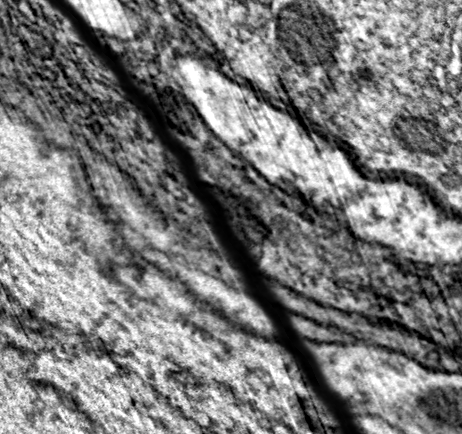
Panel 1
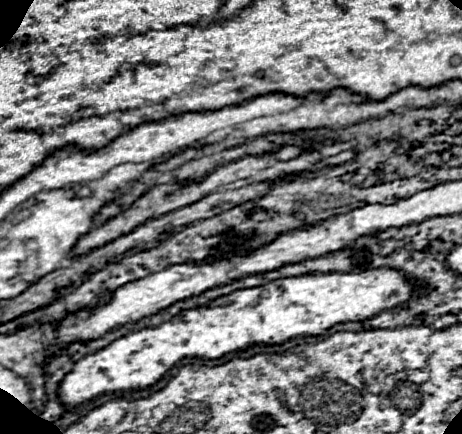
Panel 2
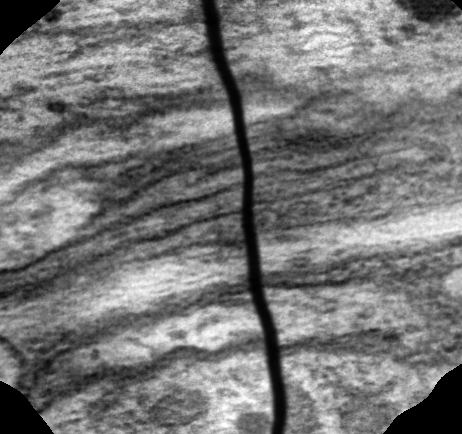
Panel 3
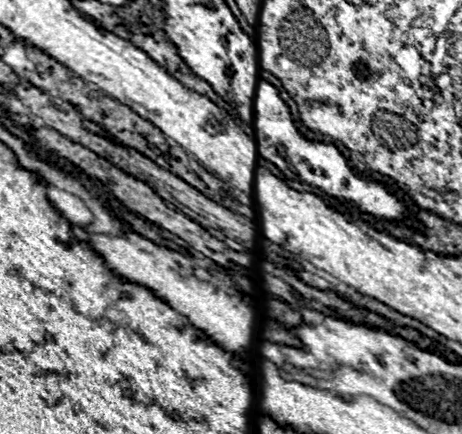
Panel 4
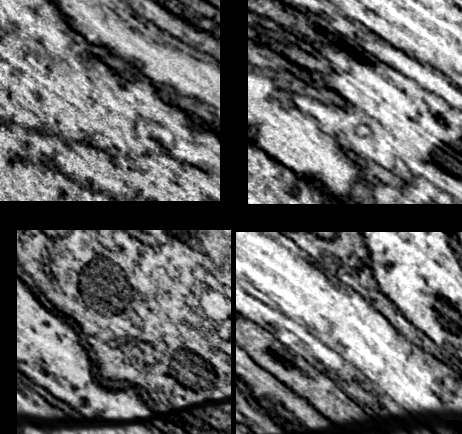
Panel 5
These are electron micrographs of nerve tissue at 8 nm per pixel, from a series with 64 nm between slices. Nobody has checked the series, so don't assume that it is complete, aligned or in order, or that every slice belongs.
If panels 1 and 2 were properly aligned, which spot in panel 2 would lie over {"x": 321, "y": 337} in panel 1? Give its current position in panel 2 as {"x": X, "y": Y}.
{"x": 81, "y": 244}

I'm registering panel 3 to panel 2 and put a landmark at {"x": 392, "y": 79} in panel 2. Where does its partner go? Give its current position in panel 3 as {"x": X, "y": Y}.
{"x": 396, "y": 100}

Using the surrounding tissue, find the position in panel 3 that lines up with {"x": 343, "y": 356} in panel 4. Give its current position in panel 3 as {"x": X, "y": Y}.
{"x": 53, "y": 216}

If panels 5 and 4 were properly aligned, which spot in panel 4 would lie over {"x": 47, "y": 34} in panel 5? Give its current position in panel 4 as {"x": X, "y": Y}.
{"x": 76, "y": 284}

